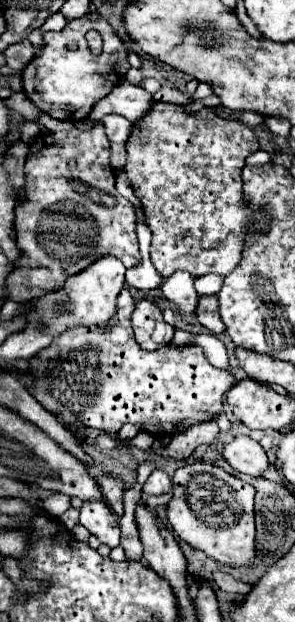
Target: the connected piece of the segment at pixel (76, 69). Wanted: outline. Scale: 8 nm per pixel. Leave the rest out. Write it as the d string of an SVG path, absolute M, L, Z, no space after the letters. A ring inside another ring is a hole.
M85 17L69 19L63 31L43 33L43 41L45 43L41 47L41 53L29 61L29 65L23 69L21 79L23 79L23 91L31 99L31 103L39 107L43 113L51 115L53 119L63 119L63 121L85 119L91 107L125 77L125 71L129 67L125 47L105 19L99 21L89 21ZM89 29L99 31L103 39L101 55L93 55L91 49L87 47L85 33ZM67 43L77 43L77 49L67 49Z

